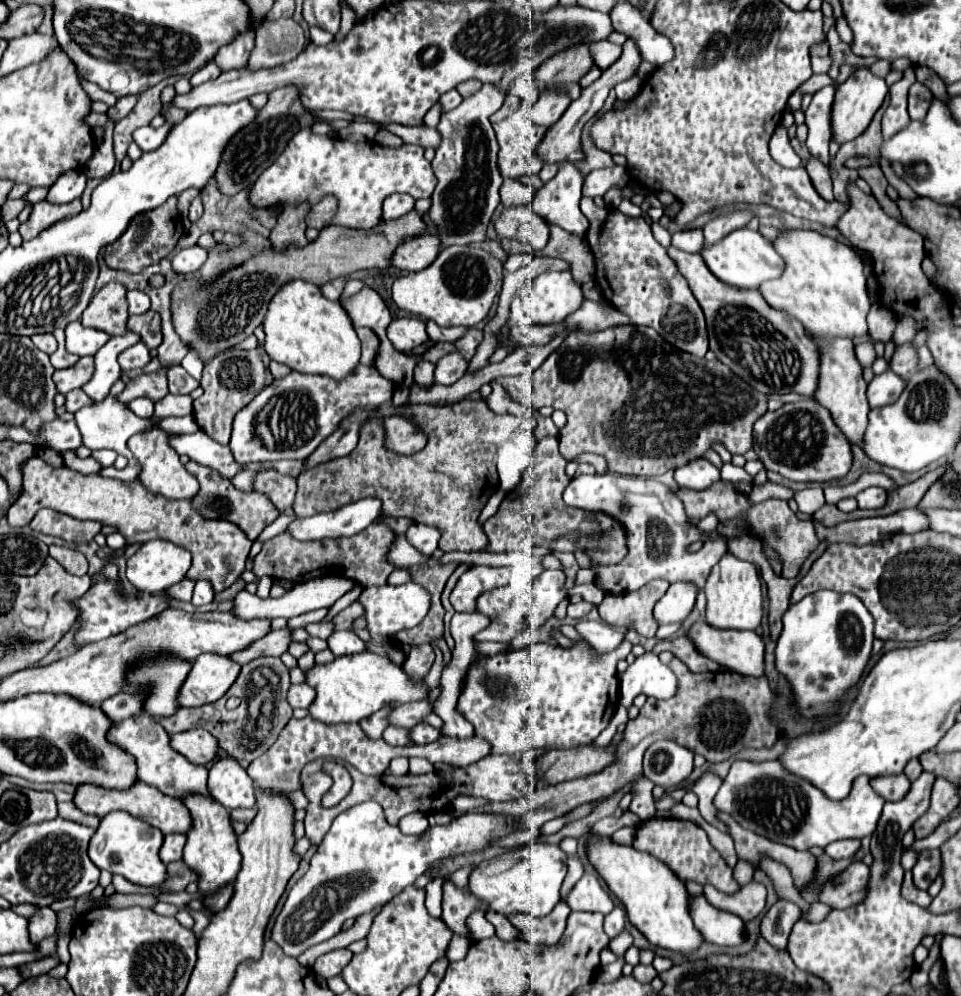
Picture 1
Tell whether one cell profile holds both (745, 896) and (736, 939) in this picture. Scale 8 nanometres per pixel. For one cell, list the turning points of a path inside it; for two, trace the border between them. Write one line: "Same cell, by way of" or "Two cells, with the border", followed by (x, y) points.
Two cells, with the border (704, 894), (712, 905), (715, 905), (718, 909), (735, 913), (745, 922)

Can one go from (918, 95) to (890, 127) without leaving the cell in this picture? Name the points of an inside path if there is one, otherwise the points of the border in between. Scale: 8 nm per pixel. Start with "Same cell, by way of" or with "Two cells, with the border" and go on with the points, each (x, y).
Two cells, with the border (911, 120), (907, 110), (907, 96), (910, 87), (915, 82), (917, 82)

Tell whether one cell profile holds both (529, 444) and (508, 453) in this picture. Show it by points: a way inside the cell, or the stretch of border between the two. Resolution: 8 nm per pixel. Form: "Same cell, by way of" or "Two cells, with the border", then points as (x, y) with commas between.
Same cell, by way of (519, 451)

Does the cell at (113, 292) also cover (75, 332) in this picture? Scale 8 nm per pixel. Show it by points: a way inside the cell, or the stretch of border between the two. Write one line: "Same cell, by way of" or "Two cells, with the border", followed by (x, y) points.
Two cells, with the border (81, 320), (82, 325), (105, 331), (111, 336)

